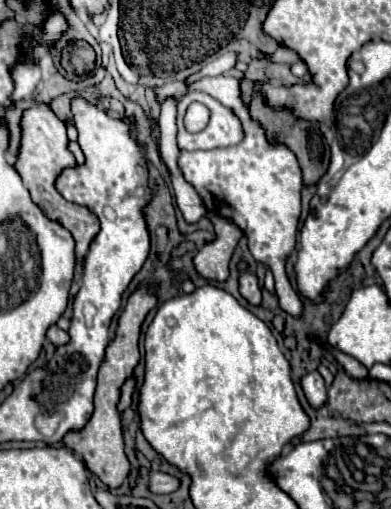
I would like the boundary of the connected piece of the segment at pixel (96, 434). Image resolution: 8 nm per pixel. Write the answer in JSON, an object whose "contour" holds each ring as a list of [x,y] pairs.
{"contour":[[[134,292],[126,310],[120,316],[116,338],[108,344],[106,348],[106,358],[100,366],[98,372],[98,388],[94,396],[94,414],[90,422],[78,430],[78,432],[68,432],[62,438],[62,446],[72,450],[82,458],[86,468],[96,474],[108,488],[120,488],[124,484],[124,478],[130,474],[130,462],[124,452],[124,436],[122,436],[122,418],[118,412],[118,402],[120,402],[120,388],[122,384],[132,376],[134,366],[140,360],[138,352],[138,336],[140,336],[140,326],[148,314],[150,308],[156,306],[156,298],[150,292]]]}

